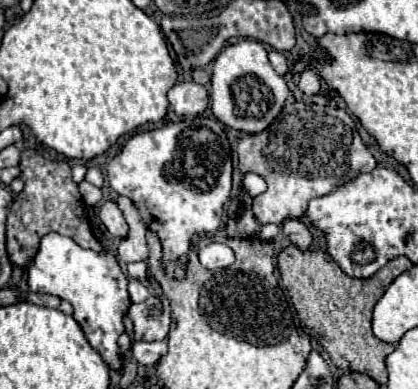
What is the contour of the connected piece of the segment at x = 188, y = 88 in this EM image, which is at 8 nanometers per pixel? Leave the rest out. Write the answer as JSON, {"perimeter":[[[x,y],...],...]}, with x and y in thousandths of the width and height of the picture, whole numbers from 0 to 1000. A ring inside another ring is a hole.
{"perimeter":[[[428,211],[404,242],[404,267],[428,298],[471,298],[500,272],[500,237],[490,221],[467,211]]]}

